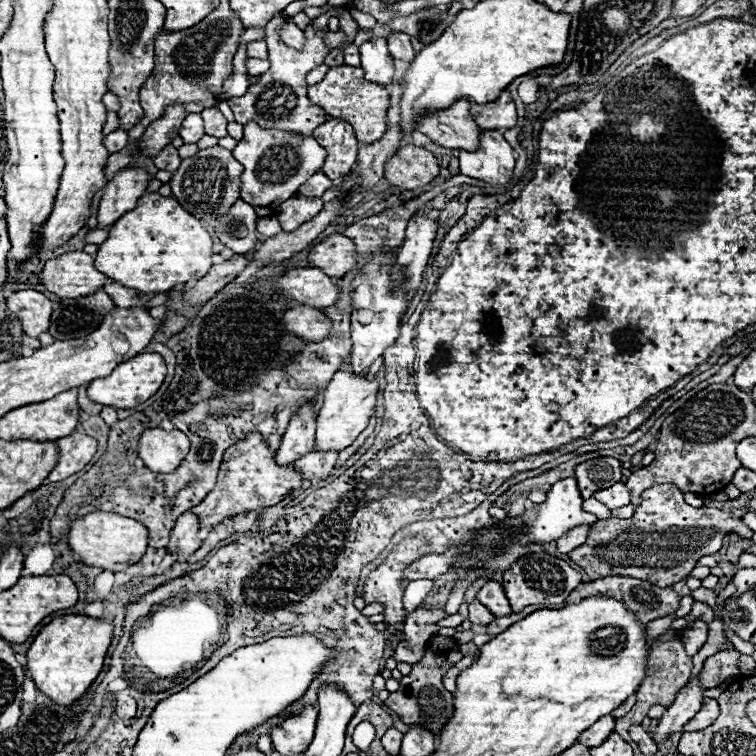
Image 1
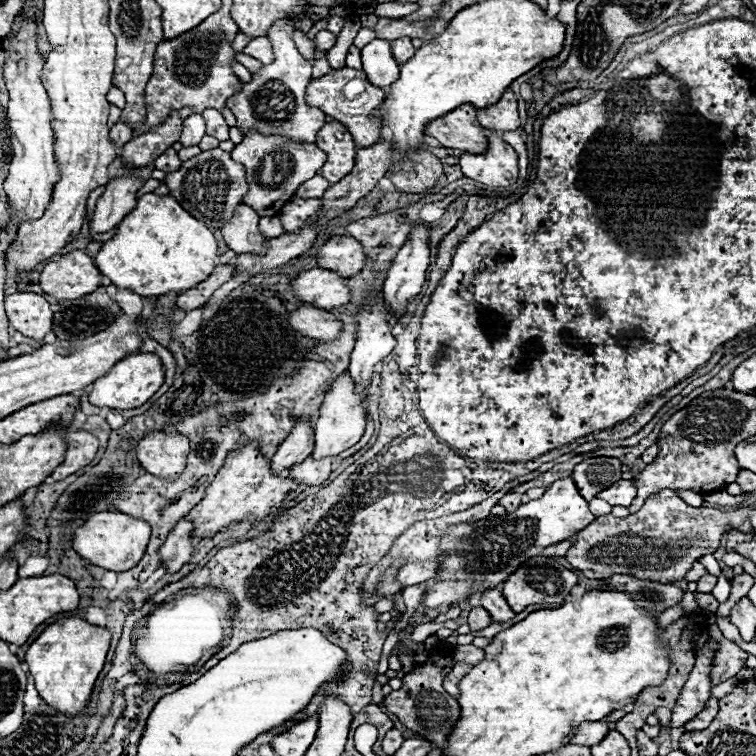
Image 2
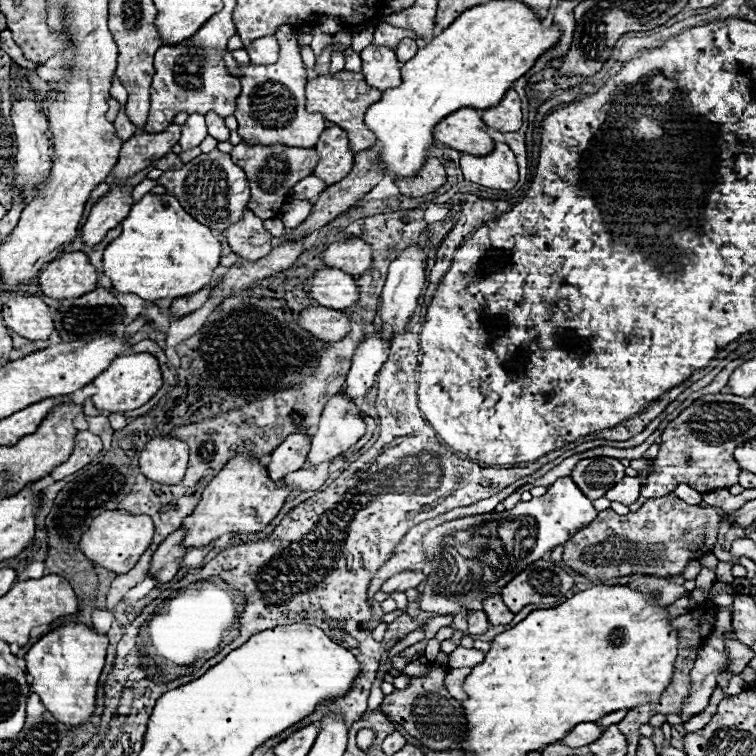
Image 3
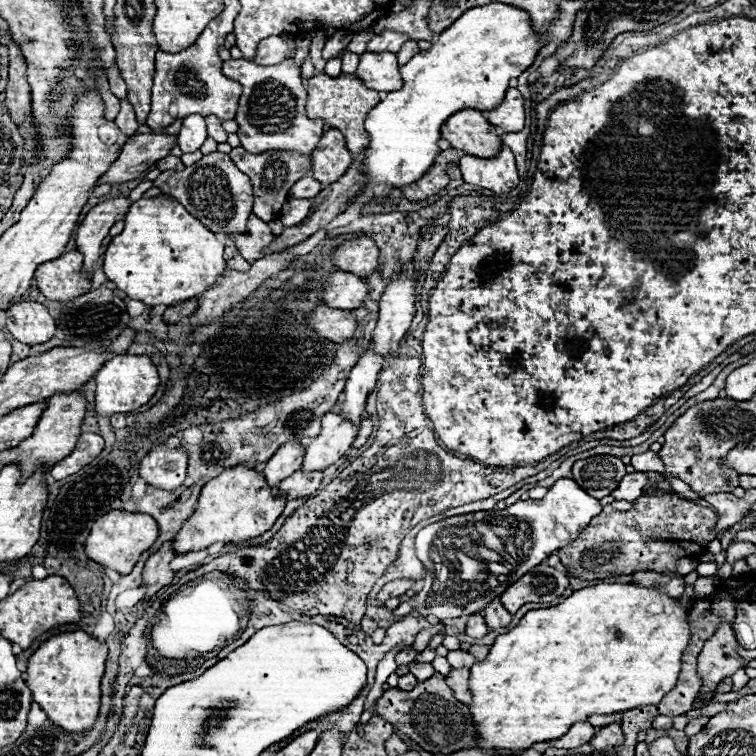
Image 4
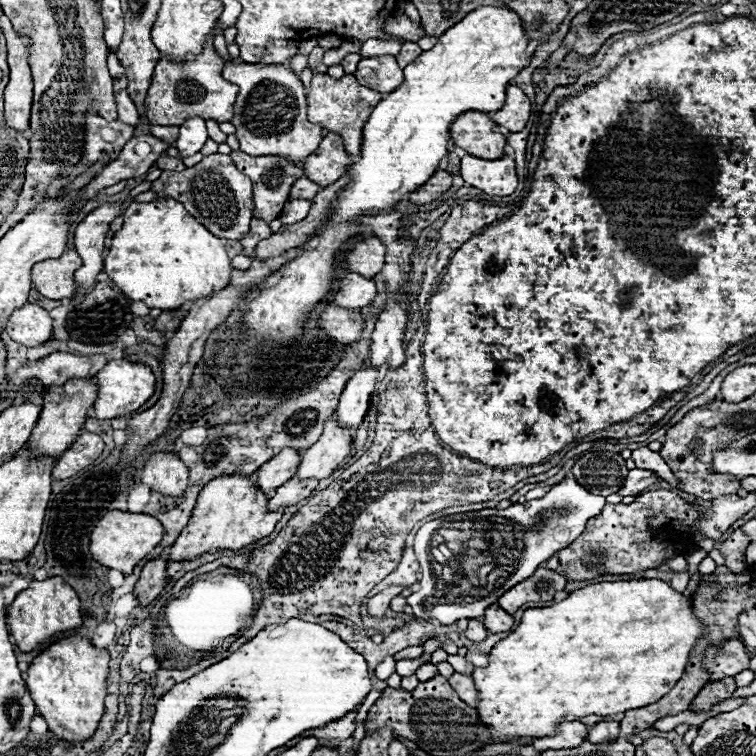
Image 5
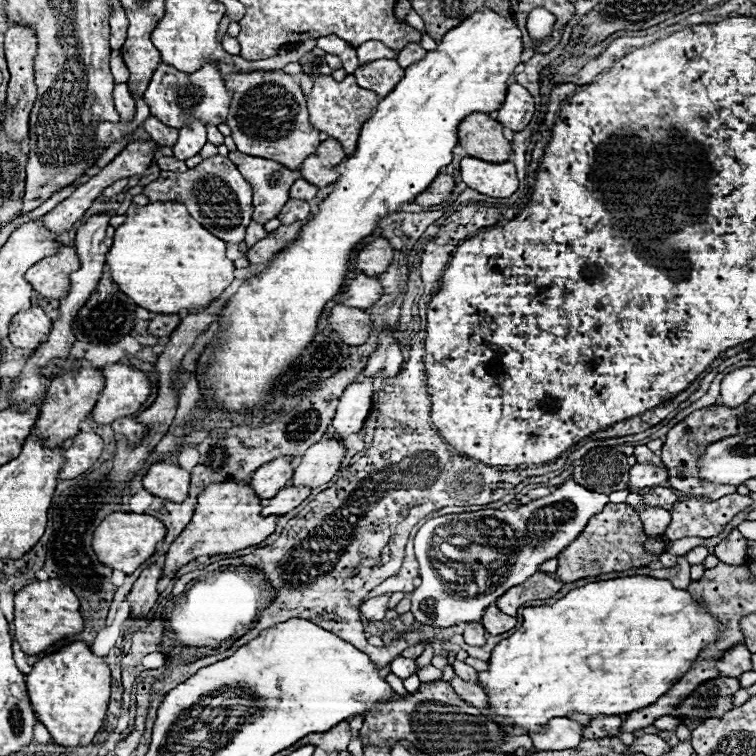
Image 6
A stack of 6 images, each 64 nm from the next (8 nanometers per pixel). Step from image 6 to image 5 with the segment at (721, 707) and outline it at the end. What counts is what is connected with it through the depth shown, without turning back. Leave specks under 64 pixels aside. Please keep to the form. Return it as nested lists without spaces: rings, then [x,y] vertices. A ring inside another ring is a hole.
[[[726,677],[716,682],[708,682],[692,700],[690,708],[692,712],[710,712],[714,704],[724,702],[732,696],[732,692],[736,690],[737,686],[733,677]]]

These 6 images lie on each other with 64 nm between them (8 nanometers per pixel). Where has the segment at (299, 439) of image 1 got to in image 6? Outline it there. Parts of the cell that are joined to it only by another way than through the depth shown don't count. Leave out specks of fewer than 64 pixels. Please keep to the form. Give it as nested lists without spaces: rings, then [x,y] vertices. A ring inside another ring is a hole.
[[[276,458],[270,464],[260,466],[250,480],[250,488],[262,500],[270,500],[276,496],[280,488],[288,484],[292,476],[292,460],[290,458]]]

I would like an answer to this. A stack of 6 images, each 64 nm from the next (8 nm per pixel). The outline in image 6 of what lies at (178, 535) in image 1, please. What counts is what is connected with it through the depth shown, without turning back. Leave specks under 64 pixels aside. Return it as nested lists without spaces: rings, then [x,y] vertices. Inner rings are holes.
[[[154,564],[152,568],[144,570],[140,578],[134,582],[132,590],[128,592],[126,600],[130,602],[130,618],[142,620],[152,610],[154,602],[158,600],[158,580],[162,578],[162,566]]]

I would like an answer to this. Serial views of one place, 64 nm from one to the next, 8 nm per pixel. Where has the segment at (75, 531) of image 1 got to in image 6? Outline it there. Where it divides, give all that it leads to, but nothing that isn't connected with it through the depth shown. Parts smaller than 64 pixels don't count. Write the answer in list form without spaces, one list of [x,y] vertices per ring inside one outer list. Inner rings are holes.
[[[112,512],[96,528],[92,548],[104,566],[132,574],[140,564],[144,564],[156,552],[156,546],[158,542],[164,540],[164,536],[166,536],[166,526],[158,518],[152,518],[150,514]]]

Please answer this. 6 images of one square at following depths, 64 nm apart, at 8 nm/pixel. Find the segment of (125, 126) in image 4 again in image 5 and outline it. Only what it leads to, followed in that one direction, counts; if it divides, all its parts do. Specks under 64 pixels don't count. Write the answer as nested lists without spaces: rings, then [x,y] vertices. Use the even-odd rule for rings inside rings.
[[[126,90],[116,92],[116,104],[118,104],[118,120],[124,124],[138,124],[138,112],[134,102],[130,100]]]

